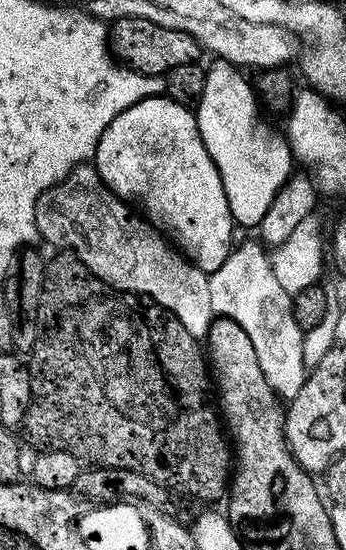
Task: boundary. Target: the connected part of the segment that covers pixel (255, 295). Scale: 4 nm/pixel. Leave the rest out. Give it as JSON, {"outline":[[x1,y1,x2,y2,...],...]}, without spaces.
{"outline":[[258,245,248,252,247,248,237,248,220,268,209,274,212,307,217,316,230,317,247,331,264,377,279,397,289,401,299,393,308,376,303,359,305,330,296,323,293,296,276,280,267,250]]}

